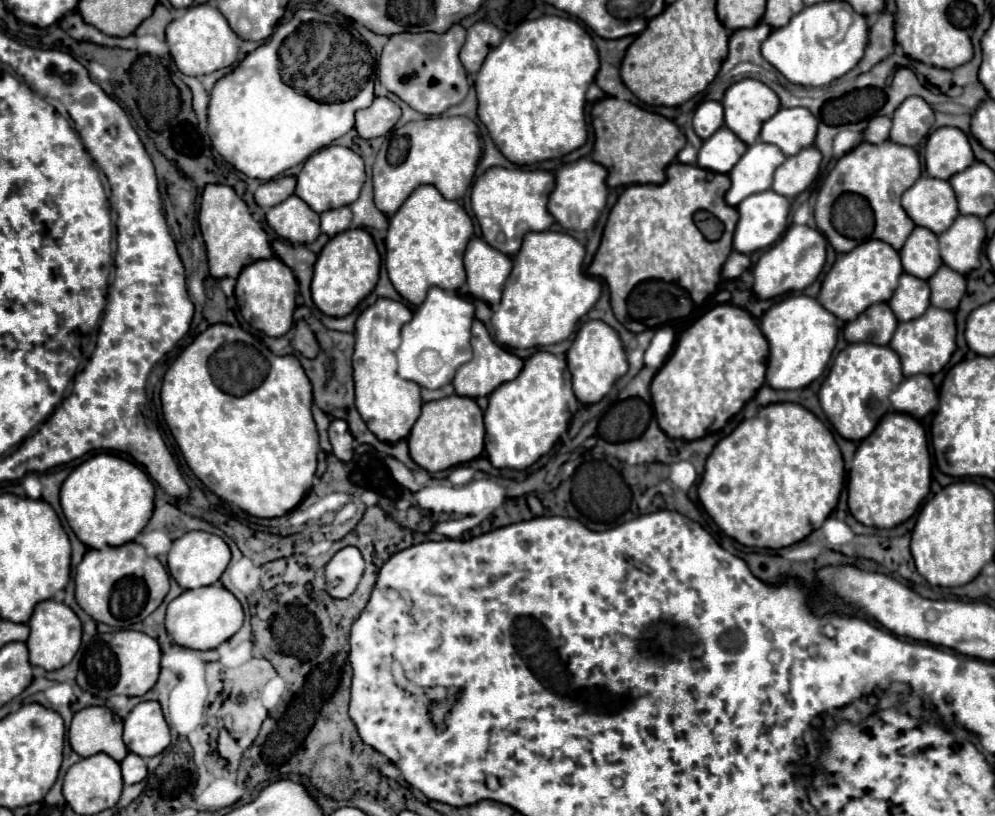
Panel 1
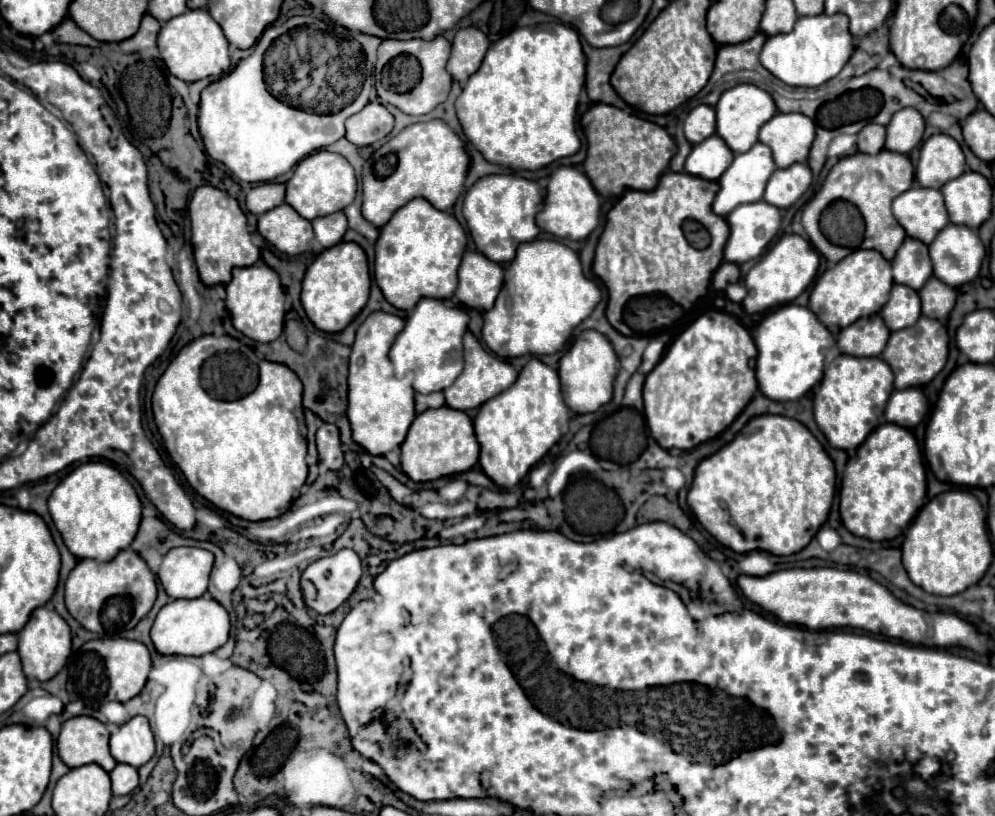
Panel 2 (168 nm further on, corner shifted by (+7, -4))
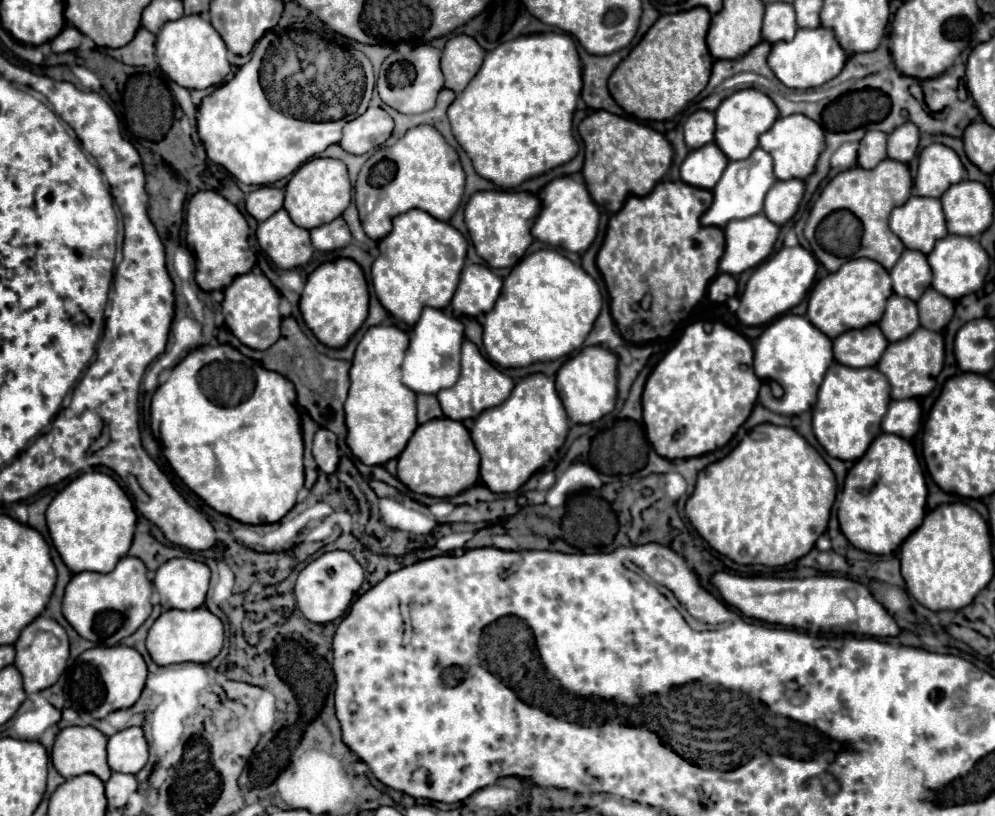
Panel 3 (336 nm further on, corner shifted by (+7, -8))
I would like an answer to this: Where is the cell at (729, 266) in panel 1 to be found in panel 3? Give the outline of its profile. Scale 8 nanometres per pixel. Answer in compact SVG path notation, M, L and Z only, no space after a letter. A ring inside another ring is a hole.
M720 272L720 274L710 282L708 296L710 296L712 302L724 302L724 300L728 300L730 296L736 294L736 288L738 288L738 284L736 284L734 276L728 276L728 274Z

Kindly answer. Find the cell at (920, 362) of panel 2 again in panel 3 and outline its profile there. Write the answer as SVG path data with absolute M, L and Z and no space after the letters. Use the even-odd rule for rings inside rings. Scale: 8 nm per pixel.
M918 328L912 332L912 336L906 336L904 340L890 342L884 356L878 362L880 372L888 376L888 382L892 386L892 398L924 398L932 392L936 386L936 378L944 366L944 338L940 332L932 332L928 328Z

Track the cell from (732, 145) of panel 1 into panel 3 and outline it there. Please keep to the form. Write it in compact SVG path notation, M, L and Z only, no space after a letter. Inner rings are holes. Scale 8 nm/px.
M710 142L698 150L690 150L680 166L680 176L690 186L712 190L716 186L716 180L720 180L726 164L728 158L724 156L724 152L714 142Z

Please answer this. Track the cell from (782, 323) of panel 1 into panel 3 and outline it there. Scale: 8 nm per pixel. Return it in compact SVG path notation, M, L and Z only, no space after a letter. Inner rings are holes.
M784 314L772 320L754 344L754 372L762 382L758 402L784 416L796 416L808 410L816 402L816 392L832 360L832 340L824 336L824 332L820 332L806 316ZM772 384L782 388L784 394L780 398L772 394Z

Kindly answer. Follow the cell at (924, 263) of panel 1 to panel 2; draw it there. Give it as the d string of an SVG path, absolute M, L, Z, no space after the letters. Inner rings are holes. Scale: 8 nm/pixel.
M906 238L896 258L892 260L894 282L920 290L932 276L932 262L928 260L928 246L920 240Z

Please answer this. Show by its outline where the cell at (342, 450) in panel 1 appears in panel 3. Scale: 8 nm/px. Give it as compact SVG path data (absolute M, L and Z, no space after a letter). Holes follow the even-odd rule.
M320 428L314 436L314 448L312 448L314 460L318 468L326 474L336 472L338 468L338 446L336 446L336 434L328 432L326 428Z

